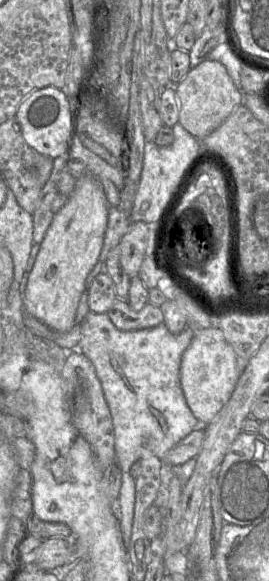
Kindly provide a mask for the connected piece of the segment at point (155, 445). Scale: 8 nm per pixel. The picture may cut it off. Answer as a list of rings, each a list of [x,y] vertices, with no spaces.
[[[89,311],[81,322],[81,341],[78,351],[86,355],[94,365],[113,419],[115,462],[122,472],[122,484],[118,496],[121,511],[120,530],[126,549],[131,540],[135,508],[136,479],[130,474],[131,466],[142,456],[155,455],[162,459],[179,441],[196,430],[198,425],[198,420],[187,405],[179,376],[181,357],[193,337],[194,331],[188,327],[179,334],[171,334],[164,322],[154,328],[122,331],[116,328],[107,313]]]

